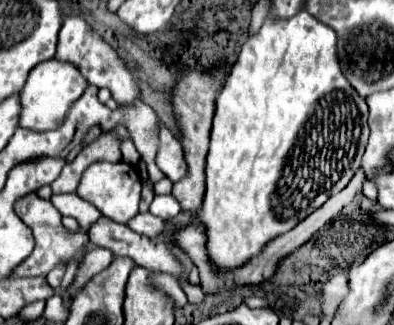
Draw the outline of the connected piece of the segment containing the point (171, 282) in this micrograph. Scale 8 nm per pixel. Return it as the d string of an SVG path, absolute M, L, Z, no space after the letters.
M152 274L152 280L158 284L158 286L162 286L172 298L174 298L174 302L176 302L176 308L182 308L184 304L186 304L186 294L184 294L184 290L182 290L182 286L180 286L180 282L178 282L178 278L176 276L172 276L172 274Z

